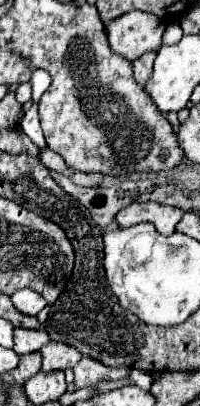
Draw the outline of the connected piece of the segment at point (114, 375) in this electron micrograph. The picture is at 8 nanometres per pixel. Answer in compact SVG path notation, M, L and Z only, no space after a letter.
M83 356L81 362L73 368L75 372L75 388L85 388L85 386L93 386L101 380L121 380L121 378L127 378L129 376L129 368L127 366L121 366L121 368L109 368L109 366L103 366L99 360L95 358L87 358Z

